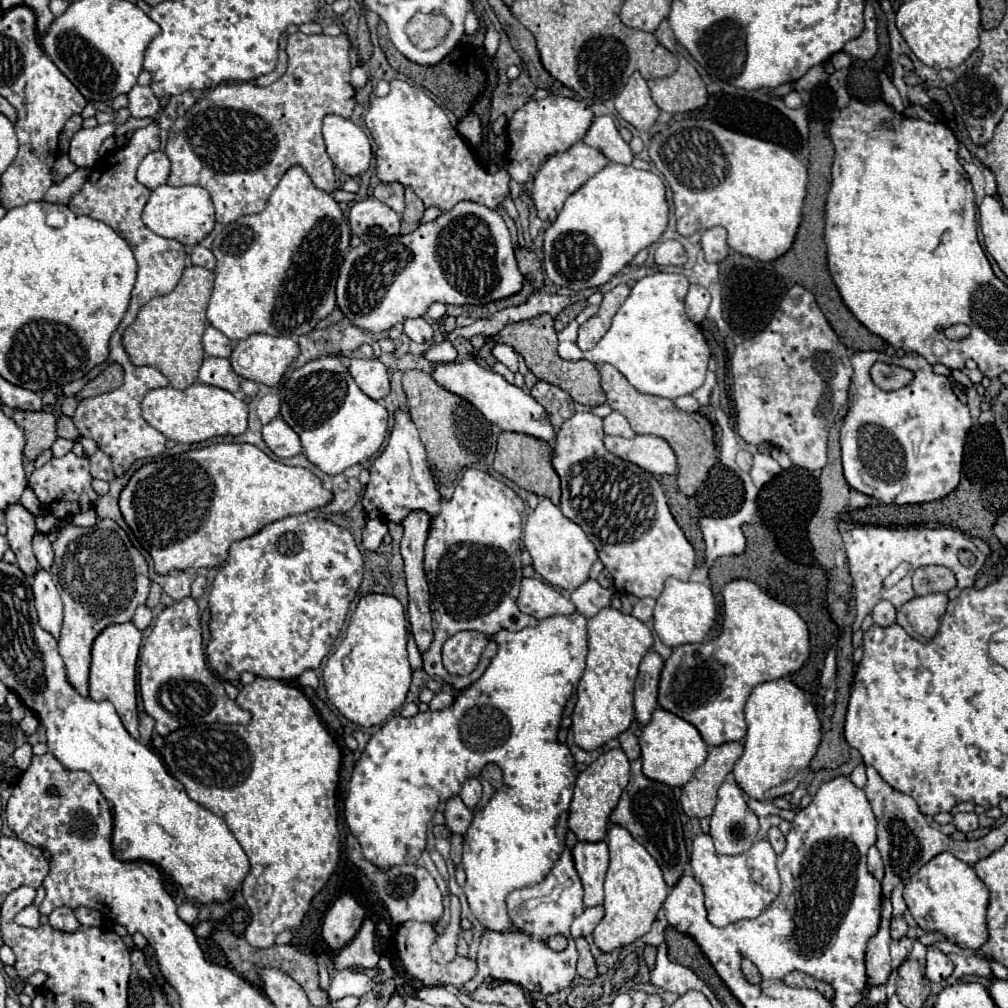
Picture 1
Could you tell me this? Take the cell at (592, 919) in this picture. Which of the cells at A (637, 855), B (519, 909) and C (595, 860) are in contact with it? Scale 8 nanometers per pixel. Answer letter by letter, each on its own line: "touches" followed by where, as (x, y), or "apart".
A: touches (600, 919)
B: touches (572, 923)
C: touches (593, 906)

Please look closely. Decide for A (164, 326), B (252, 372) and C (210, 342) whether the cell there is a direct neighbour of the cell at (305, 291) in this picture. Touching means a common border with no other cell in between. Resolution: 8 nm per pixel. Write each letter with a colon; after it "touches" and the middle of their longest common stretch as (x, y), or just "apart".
A: touches (210, 296)
B: touches (266, 334)
C: touches (221, 332)

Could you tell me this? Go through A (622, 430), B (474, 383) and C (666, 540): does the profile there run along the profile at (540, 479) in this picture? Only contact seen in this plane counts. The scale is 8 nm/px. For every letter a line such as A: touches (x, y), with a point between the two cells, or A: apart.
A: apart
B: touches (529, 435)
C: touches (556, 472)

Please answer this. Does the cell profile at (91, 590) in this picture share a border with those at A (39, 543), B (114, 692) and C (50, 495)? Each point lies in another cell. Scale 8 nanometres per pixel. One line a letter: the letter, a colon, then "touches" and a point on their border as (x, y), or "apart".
A: touches (53, 556)
B: touches (92, 645)
C: touches (81, 526)

